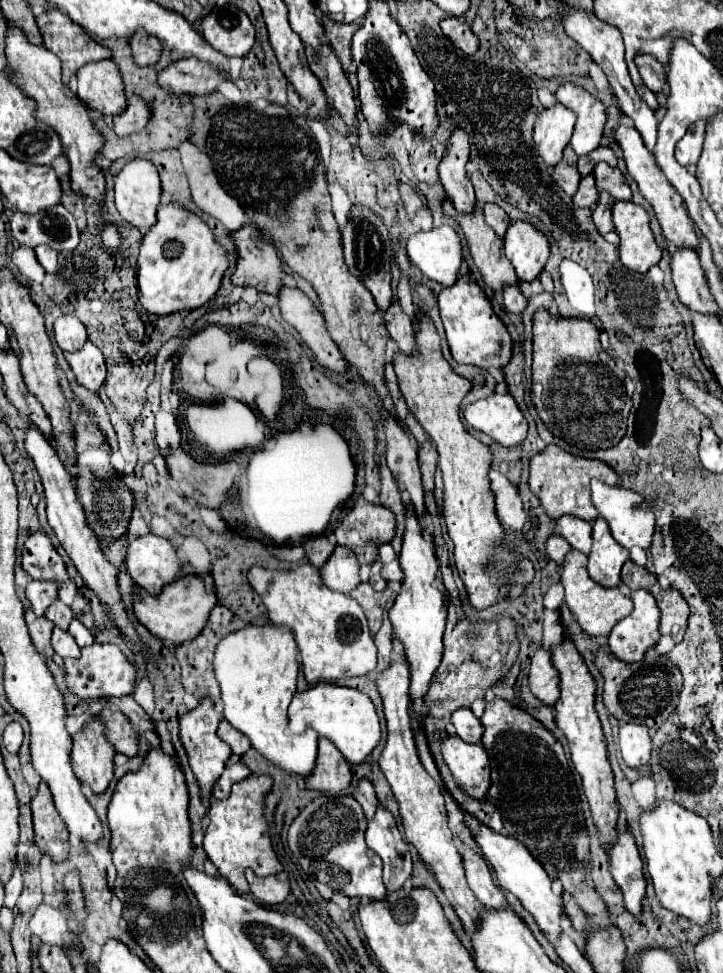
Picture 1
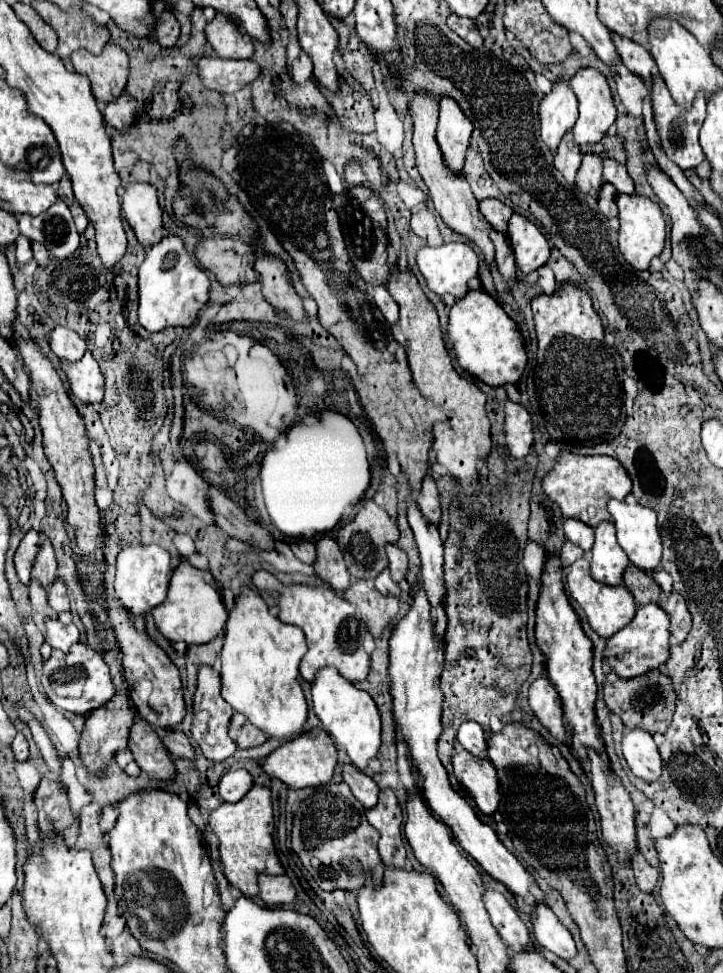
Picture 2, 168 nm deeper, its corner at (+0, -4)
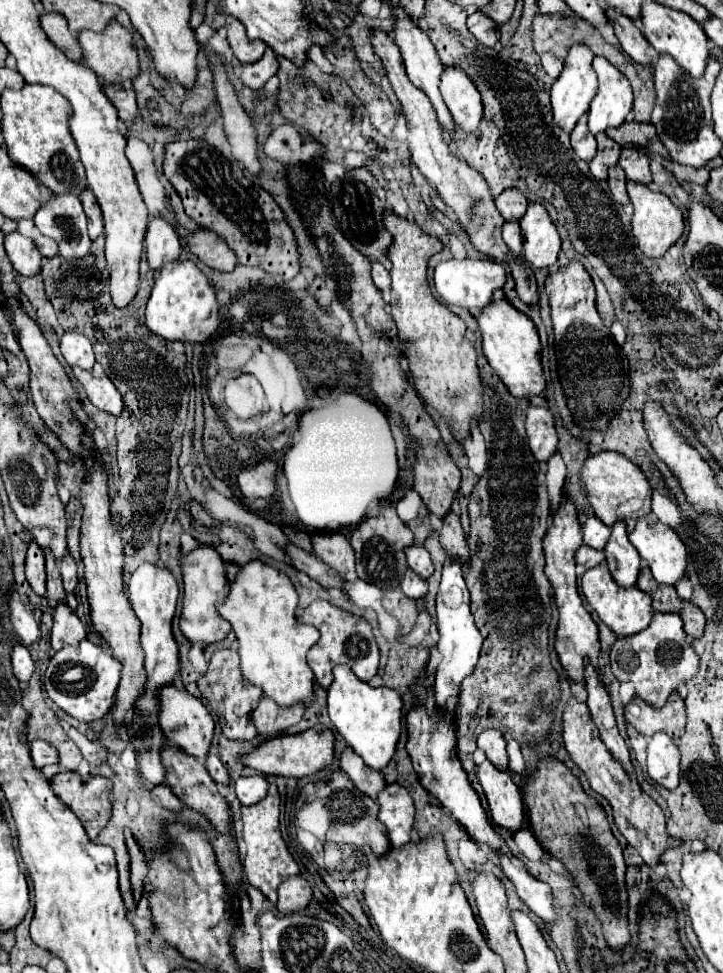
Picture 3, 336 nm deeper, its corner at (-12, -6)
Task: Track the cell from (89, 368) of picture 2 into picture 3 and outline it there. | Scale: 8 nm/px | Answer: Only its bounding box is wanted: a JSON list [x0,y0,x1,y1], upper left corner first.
[73,363,123,415]

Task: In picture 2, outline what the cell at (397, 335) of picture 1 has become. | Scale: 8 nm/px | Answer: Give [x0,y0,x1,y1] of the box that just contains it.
[373,285,399,323]

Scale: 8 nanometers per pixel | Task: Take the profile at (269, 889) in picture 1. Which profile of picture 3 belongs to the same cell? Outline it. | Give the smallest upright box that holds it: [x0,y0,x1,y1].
[277,875,313,913]

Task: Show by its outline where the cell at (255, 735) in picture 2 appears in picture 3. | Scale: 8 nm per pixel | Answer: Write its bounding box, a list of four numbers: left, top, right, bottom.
[253,697,305,737]

